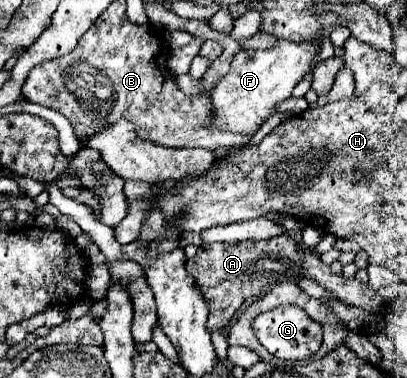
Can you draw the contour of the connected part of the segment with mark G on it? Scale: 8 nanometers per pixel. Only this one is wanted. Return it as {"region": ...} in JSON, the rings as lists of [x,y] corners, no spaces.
{"region":[[[283,304],[277,306],[265,314],[259,314],[253,322],[253,330],[259,338],[259,342],[275,356],[281,360],[307,360],[311,358],[319,346],[321,346],[321,326],[317,322],[313,322],[305,310],[301,310],[299,306],[293,304]]]}

